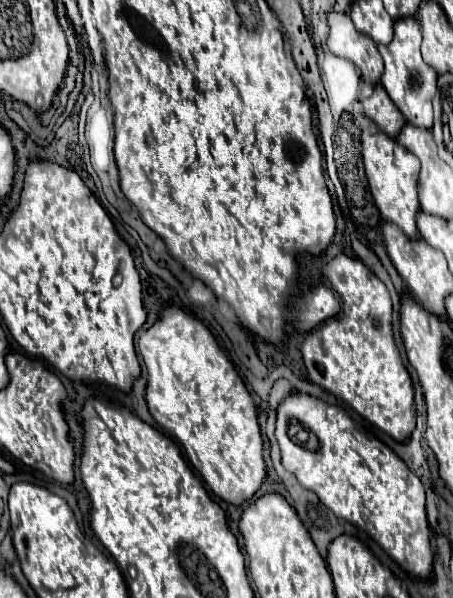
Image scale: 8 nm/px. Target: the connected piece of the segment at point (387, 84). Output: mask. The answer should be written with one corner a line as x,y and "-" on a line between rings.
413,17
395,21
395,37
387,45
387,49
391,53
391,61
387,61
387,67
385,67
383,77
381,77
381,85
385,87
387,95
397,105
397,109
403,113
407,123
421,127
421,129
431,129
431,125
433,125
431,99
437,91
437,73
421,59
419,23

